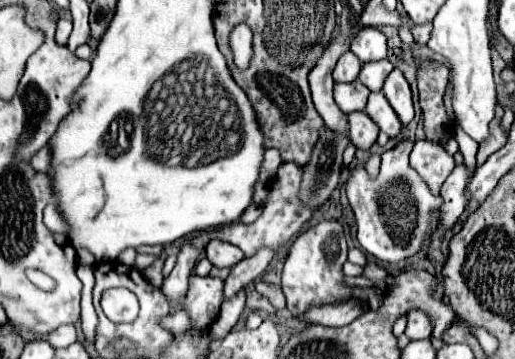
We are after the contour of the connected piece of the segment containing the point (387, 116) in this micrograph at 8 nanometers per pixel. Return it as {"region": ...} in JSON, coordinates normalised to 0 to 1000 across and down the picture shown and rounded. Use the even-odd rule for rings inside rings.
{"region":[[[740,253],[717,265],[709,309],[732,343],[736,365],[744,365],[755,387],[763,387],[763,382],[771,382],[779,370],[779,343],[771,343],[771,320],[755,298],[755,281],[748,276],[748,265]]]}

